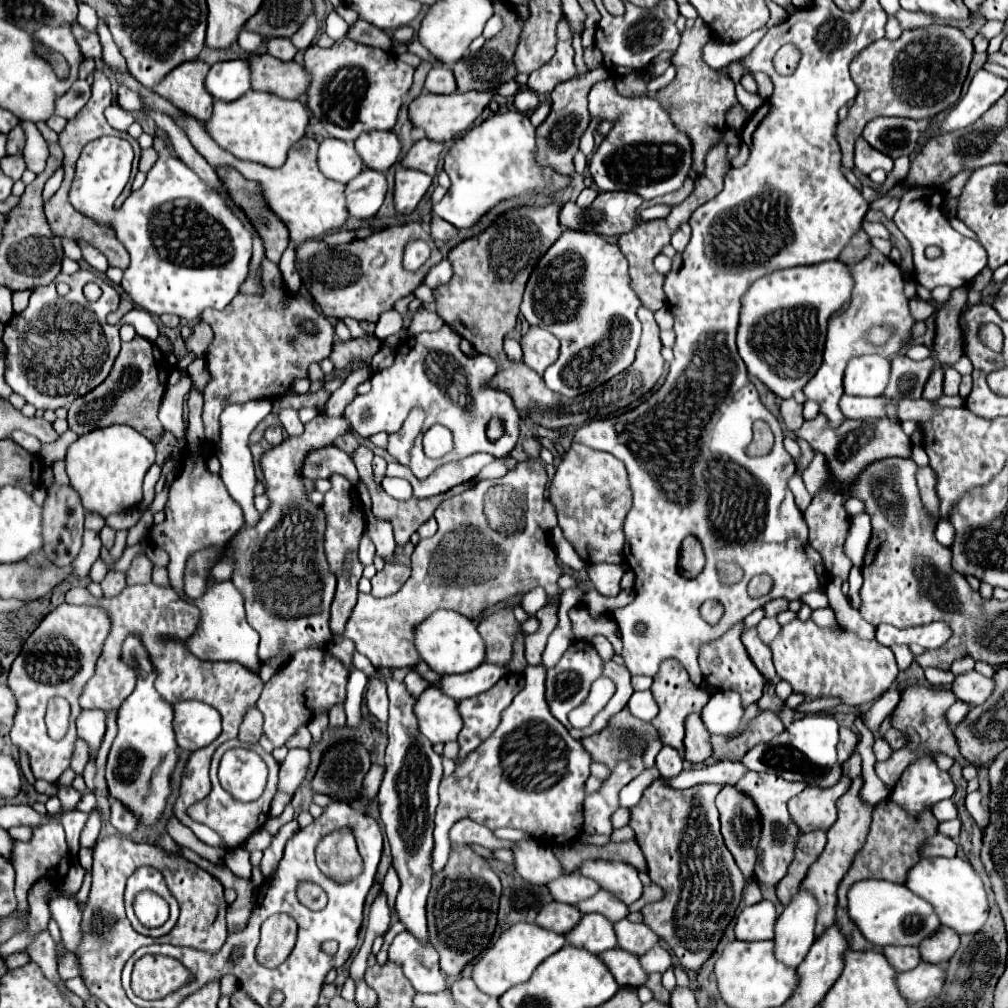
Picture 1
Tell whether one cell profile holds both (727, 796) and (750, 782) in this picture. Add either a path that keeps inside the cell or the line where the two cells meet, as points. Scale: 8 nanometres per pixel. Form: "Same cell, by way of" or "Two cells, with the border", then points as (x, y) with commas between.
Two cells, with the border (734, 786), (737, 791), (751, 798), (751, 801), (757, 808), (757, 813), (759, 813), (761, 830), (754, 871)

